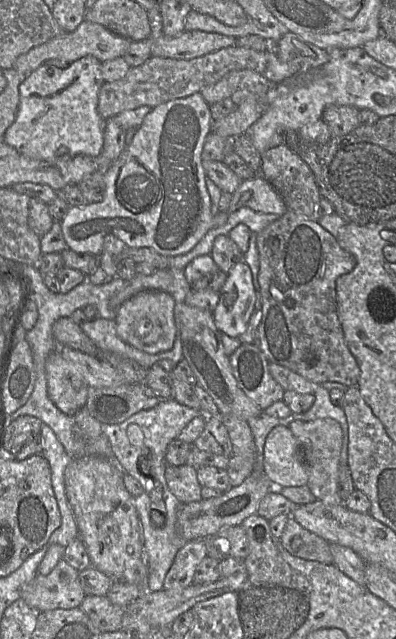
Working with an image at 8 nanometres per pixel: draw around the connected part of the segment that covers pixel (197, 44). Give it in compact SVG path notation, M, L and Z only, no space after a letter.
M183 31L180 35L169 37L161 35L152 38L153 57L190 60L237 45L237 38L204 31Z

